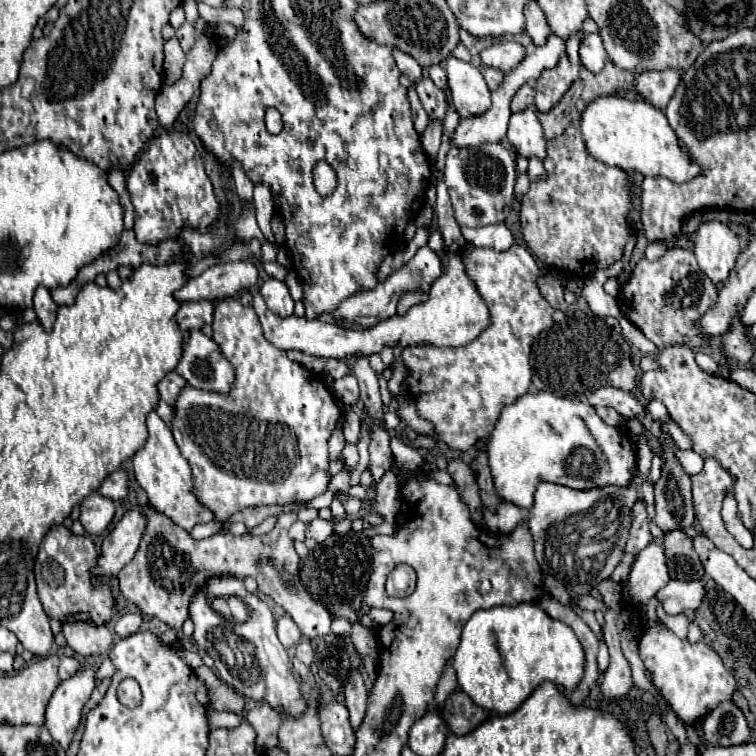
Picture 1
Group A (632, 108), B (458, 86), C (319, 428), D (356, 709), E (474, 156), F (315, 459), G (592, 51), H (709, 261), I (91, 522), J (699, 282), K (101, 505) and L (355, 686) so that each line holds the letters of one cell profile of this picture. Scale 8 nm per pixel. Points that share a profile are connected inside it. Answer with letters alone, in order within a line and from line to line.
A
B
C F
D L
E
G
H
I K
J

